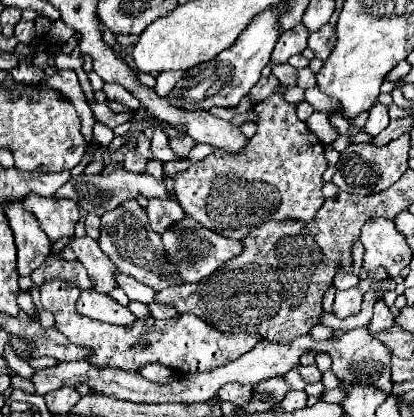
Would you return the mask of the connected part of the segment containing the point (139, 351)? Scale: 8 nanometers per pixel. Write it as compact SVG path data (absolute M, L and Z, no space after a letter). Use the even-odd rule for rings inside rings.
M49 281L41 285L41 305L43 309L55 315L57 331L61 331L73 345L87 347L91 355L87 357L95 367L117 367L123 371L139 373L139 369L147 363L161 363L171 371L179 373L201 373L213 371L219 365L225 365L249 349L255 347L261 337L249 333L221 333L215 327L207 325L203 319L195 315L177 315L167 319L167 327L159 329L155 317L137 319L133 325L119 327L103 321L93 321L89 317L77 315L75 301L79 295L79 287L67 281Z

